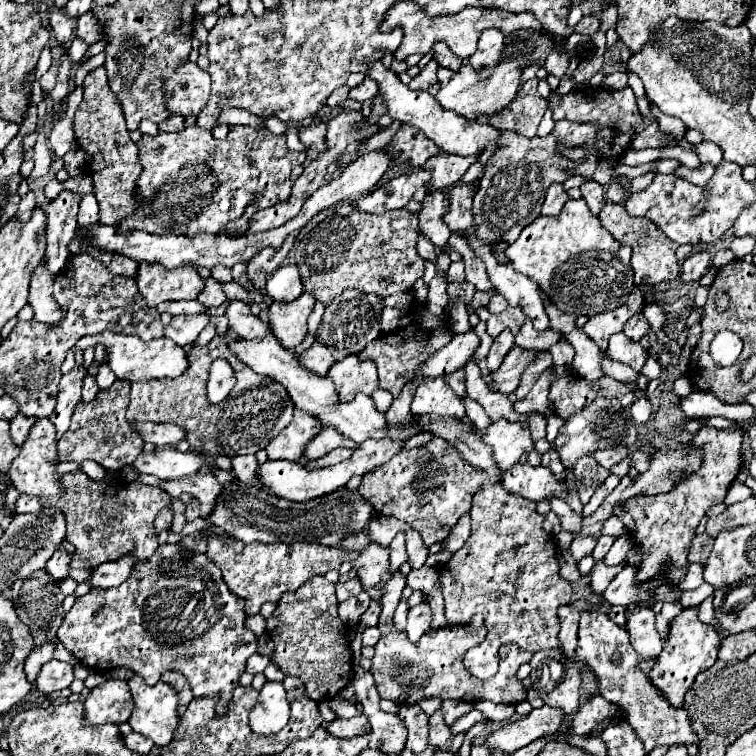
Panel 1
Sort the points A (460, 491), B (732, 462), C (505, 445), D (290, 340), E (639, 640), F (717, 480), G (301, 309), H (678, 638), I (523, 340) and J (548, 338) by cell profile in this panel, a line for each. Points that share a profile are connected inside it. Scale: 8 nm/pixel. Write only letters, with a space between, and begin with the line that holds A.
A
B F
C
D G
E
H
I J

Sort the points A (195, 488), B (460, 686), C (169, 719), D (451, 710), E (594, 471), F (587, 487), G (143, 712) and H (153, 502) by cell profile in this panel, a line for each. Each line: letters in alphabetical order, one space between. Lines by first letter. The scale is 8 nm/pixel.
A
B
C G
D
E F
H

